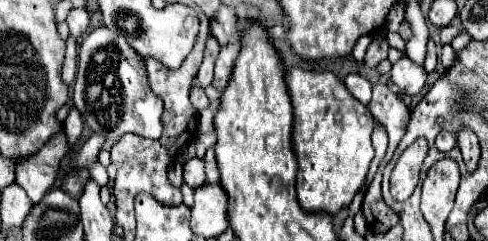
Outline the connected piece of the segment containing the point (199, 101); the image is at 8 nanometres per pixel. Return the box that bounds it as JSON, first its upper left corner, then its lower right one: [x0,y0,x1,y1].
[191,86,209,112]

